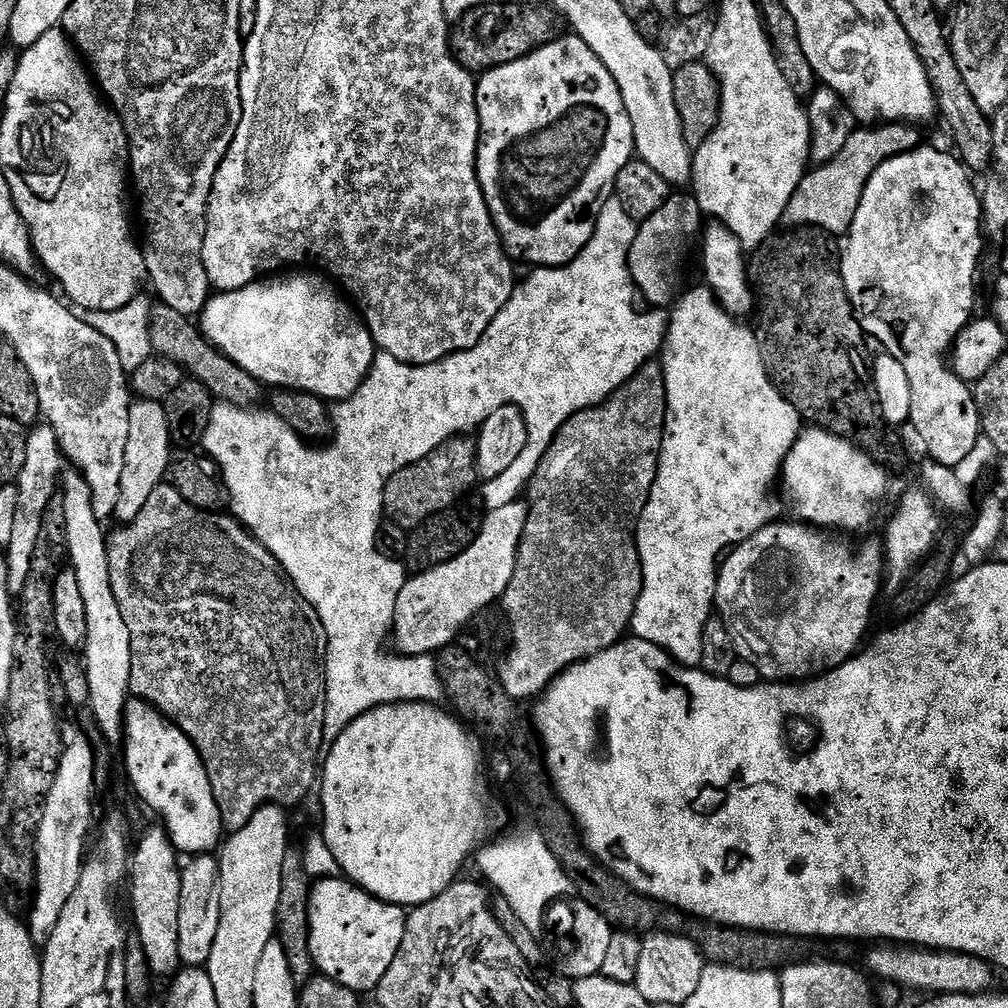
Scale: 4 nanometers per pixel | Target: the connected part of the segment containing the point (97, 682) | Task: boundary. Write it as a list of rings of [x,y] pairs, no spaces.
[[[68,470],[62,476],[62,499],[66,510],[66,542],[68,543],[68,560],[70,571],[77,575],[79,591],[86,605],[86,638],[82,645],[82,663],[86,682],[88,683],[87,707],[92,708],[92,716],[100,727],[100,732],[110,743],[119,745],[126,732],[126,713],[130,693],[130,670],[132,669],[132,651],[130,650],[130,626],[126,626],[126,618],[122,618],[122,610],[118,606],[118,598],[114,598],[114,590],[110,586],[110,558],[108,557],[108,536],[104,532],[105,525],[94,514],[94,498],[90,494],[90,482],[80,472]]]

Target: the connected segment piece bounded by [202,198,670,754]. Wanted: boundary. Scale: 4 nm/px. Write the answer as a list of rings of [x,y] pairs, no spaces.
[[[618,198],[608,200],[606,206],[602,206],[602,214],[598,218],[596,229],[588,245],[562,268],[537,267],[535,270],[529,271],[532,273],[525,280],[523,277],[517,283],[511,298],[506,302],[506,306],[502,306],[502,310],[496,315],[494,322],[490,322],[484,337],[470,350],[455,352],[453,356],[447,356],[438,362],[430,362],[429,364],[407,364],[398,358],[394,358],[394,354],[377,351],[372,369],[362,382],[362,386],[358,386],[358,390],[350,399],[339,401],[331,409],[332,434],[327,446],[313,446],[306,442],[303,436],[298,435],[290,425],[282,422],[282,418],[278,418],[271,410],[260,412],[261,410],[256,408],[239,408],[233,404],[222,403],[217,403],[213,407],[210,414],[210,426],[204,435],[202,448],[207,455],[216,461],[220,472],[224,475],[224,481],[228,487],[231,515],[235,516],[255,536],[259,544],[266,546],[266,550],[270,550],[270,554],[274,554],[274,558],[278,558],[278,562],[284,568],[284,573],[292,580],[292,585],[302,594],[302,598],[306,598],[306,602],[310,602],[310,606],[314,606],[318,618],[322,618],[322,626],[328,635],[328,649],[326,650],[326,690],[328,693],[326,694],[326,726],[324,727],[322,753],[327,754],[332,749],[334,742],[338,742],[342,730],[346,730],[346,726],[350,726],[350,722],[362,718],[362,714],[366,714],[370,710],[381,708],[387,704],[440,702],[440,699],[445,699],[446,696],[444,683],[440,680],[440,672],[436,668],[436,662],[432,656],[402,656],[395,651],[389,650],[387,652],[384,649],[384,643],[389,643],[392,635],[392,619],[398,602],[398,594],[406,579],[406,568],[401,561],[384,558],[375,549],[375,535],[378,534],[381,523],[385,519],[384,491],[390,482],[390,478],[394,474],[398,474],[398,470],[416,462],[417,457],[423,456],[433,445],[439,444],[440,440],[444,439],[444,436],[447,436],[449,432],[456,432],[456,429],[459,429],[461,432],[471,433],[473,430],[479,429],[484,420],[490,418],[490,414],[494,414],[494,410],[512,404],[524,413],[524,418],[530,425],[530,443],[524,448],[523,457],[516,461],[516,466],[511,473],[500,477],[498,481],[500,493],[497,494],[494,504],[495,507],[501,508],[517,503],[521,499],[522,493],[527,489],[528,483],[532,481],[532,476],[538,470],[546,450],[550,450],[558,430],[562,430],[564,423],[582,410],[603,404],[637,370],[644,364],[649,363],[655,357],[652,356],[655,352],[657,355],[663,349],[664,339],[668,333],[669,313],[664,310],[648,310],[652,312],[640,313],[636,312],[635,306],[632,305],[632,299],[637,299],[638,293],[632,283],[632,275],[628,269],[628,255],[630,254],[630,246],[636,237],[637,227],[637,221],[632,219],[632,215],[624,209]]]

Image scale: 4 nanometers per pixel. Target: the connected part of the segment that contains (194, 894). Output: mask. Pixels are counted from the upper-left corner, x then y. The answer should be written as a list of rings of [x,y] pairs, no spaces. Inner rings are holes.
[[[205,854],[191,857],[183,865],[180,873],[182,882],[182,898],[178,906],[178,954],[181,965],[189,968],[204,968],[210,958],[210,950],[214,946],[214,938],[218,935],[218,922],[222,918],[222,902],[220,901],[220,861],[215,855]]]

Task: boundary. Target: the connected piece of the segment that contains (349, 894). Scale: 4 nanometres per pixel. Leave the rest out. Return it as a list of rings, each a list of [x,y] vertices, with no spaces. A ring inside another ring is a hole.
[[[347,878],[317,879],[312,885],[310,902],[310,954],[315,971],[319,975],[329,976],[354,993],[371,993],[382,982],[382,974],[390,970],[390,962],[394,962],[394,954],[398,954],[398,946],[402,946],[407,921],[401,905],[379,900]]]

